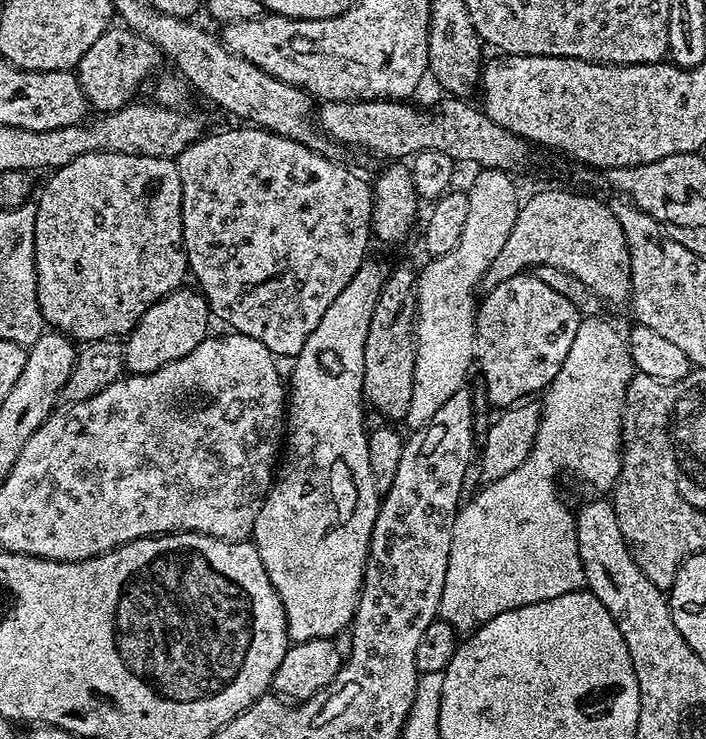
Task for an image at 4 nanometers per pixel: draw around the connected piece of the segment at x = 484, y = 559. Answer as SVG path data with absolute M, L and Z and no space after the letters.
M599 315L581 319L578 326L578 334L574 334L574 342L570 345L570 354L566 354L566 362L562 362L562 370L552 379L542 396L540 410L540 425L538 426L538 438L534 438L534 446L530 450L530 458L514 470L514 474L506 474L506 478L485 483L484 489L475 493L480 499L480 520L464 520L464 544L450 542L450 548L456 548L456 558L464 560L480 560L480 616L498 618L498 614L506 614L506 610L518 610L518 606L530 606L538 602L546 602L546 598L558 598L558 594L570 594L579 592L585 587L584 567L582 558L578 554L578 538L576 537L576 517L573 509L567 508L560 501L560 492L556 489L556 475L569 468L576 476L581 476L588 484L596 488L611 489L620 477L620 457L622 455L622 417L624 414L624 395L628 389L628 383L634 375L632 356L628 353L628 342L623 335L616 336L616 328L608 320L600 320Z

